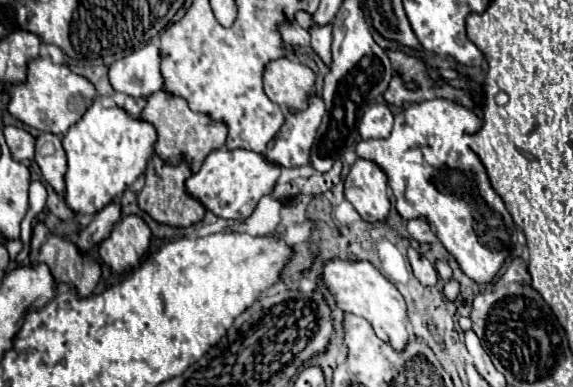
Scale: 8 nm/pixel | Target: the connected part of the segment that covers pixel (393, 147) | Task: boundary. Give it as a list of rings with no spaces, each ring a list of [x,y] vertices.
[[[431,99],[415,107],[405,107],[395,117],[395,125],[389,139],[359,141],[355,147],[359,159],[373,161],[387,175],[387,185],[395,193],[399,215],[403,219],[427,219],[431,231],[435,231],[441,245],[455,257],[461,271],[479,285],[493,281],[507,255],[511,253],[511,237],[515,231],[513,217],[505,209],[501,197],[493,191],[479,157],[463,141],[465,135],[477,133],[481,125],[483,121],[463,105],[449,99]]]

